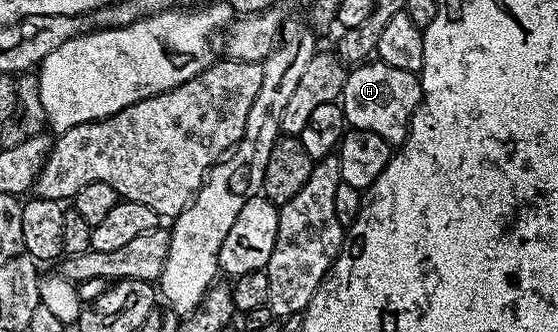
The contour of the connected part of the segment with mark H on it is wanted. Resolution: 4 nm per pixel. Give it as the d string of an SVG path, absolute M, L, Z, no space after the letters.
M380 60L362 62L346 73L339 101L345 111L345 121L352 129L375 132L375 136L383 136L390 147L397 148L408 136L409 121L421 102L421 79L417 74L391 68L391 64Z

